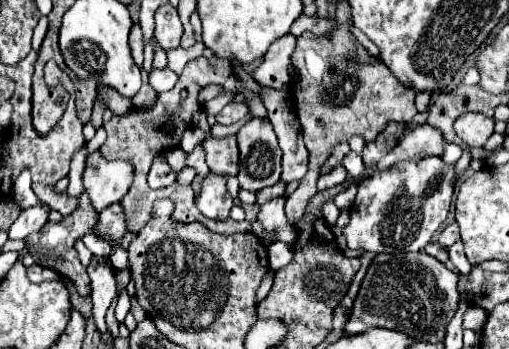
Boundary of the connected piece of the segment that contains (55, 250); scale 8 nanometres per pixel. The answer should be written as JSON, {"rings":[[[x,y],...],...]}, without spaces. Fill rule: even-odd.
{"rings":[[[84,191],[84,193],[78,197],[78,205],[76,205],[74,213],[62,217],[60,223],[46,223],[46,225],[38,231],[38,235],[30,235],[30,237],[26,239],[28,249],[32,251],[32,257],[36,259],[36,263],[42,265],[42,267],[50,267],[50,269],[54,269],[54,271],[58,271],[58,273],[70,277],[70,279],[76,283],[76,289],[78,289],[80,295],[86,295],[86,293],[90,291],[90,277],[88,277],[86,269],[82,267],[82,263],[80,263],[80,259],[78,259],[78,253],[76,253],[76,249],[74,249],[74,241],[76,241],[80,235],[84,235],[84,233],[92,233],[92,225],[96,223],[96,217],[98,217],[98,215],[96,215],[96,211],[94,211],[92,205],[90,205],[88,191]]]}

